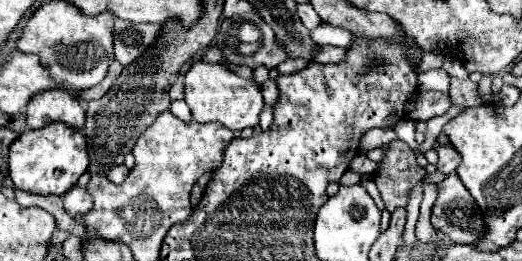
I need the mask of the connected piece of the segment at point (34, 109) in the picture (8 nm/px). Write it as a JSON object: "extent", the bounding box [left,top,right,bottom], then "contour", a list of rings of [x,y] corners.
{"extent":[26,89,86,129],"contour":[[[48,89],[42,93],[34,93],[28,101],[26,123],[30,129],[40,129],[50,125],[52,121],[62,121],[70,127],[82,129],[82,121],[86,119],[86,111],[80,101],[62,89]]]}

